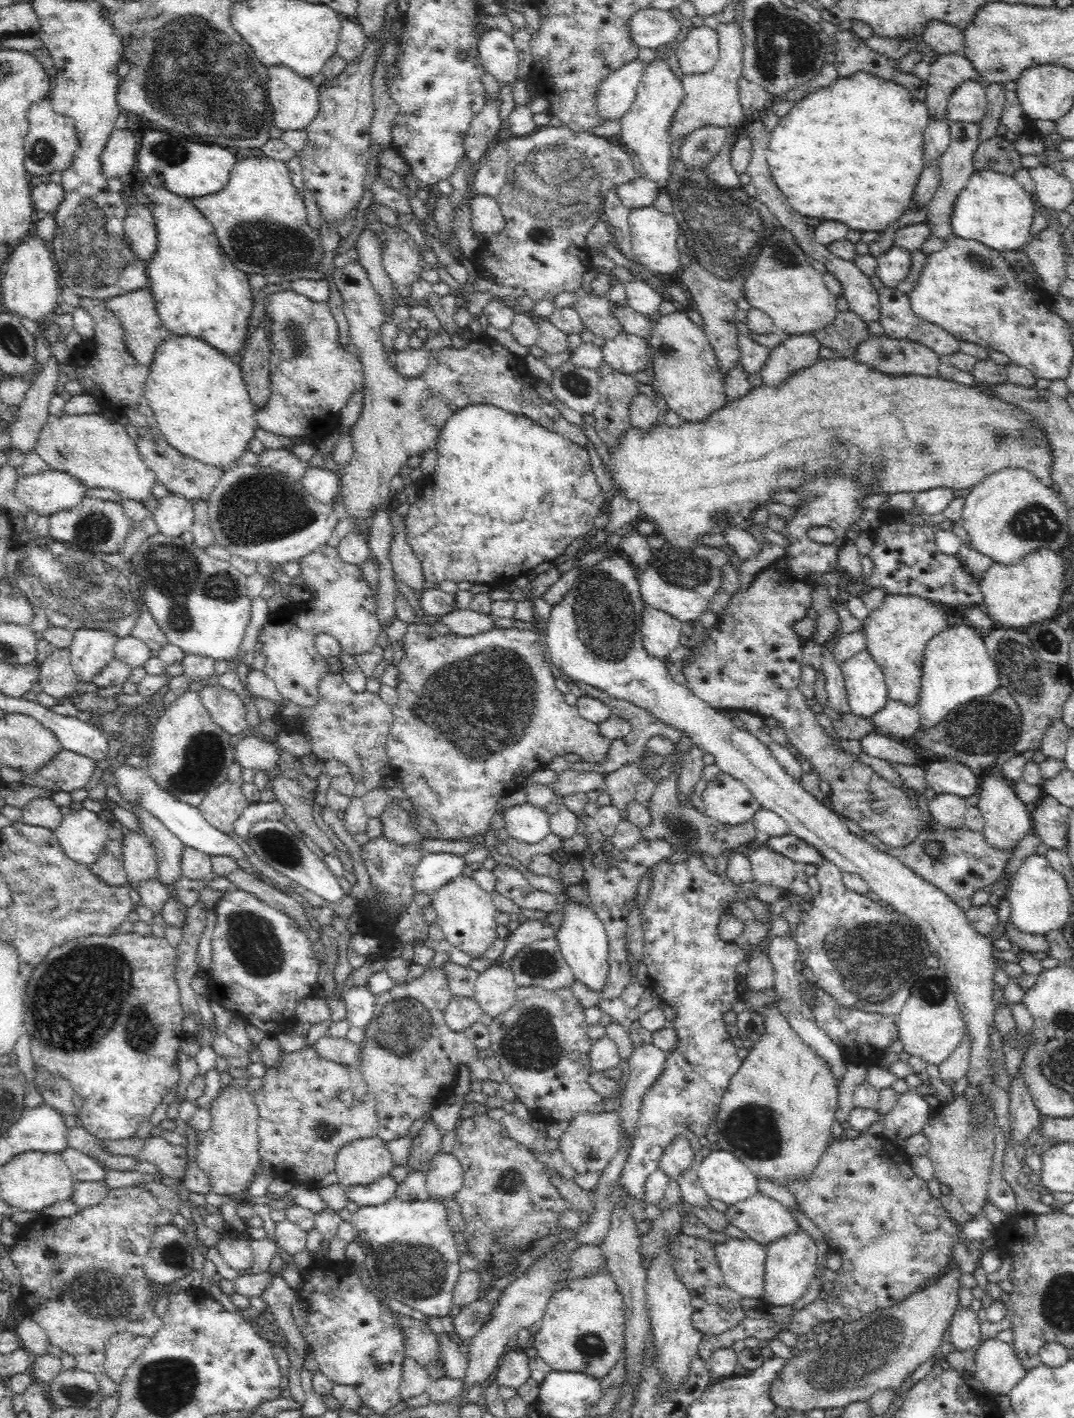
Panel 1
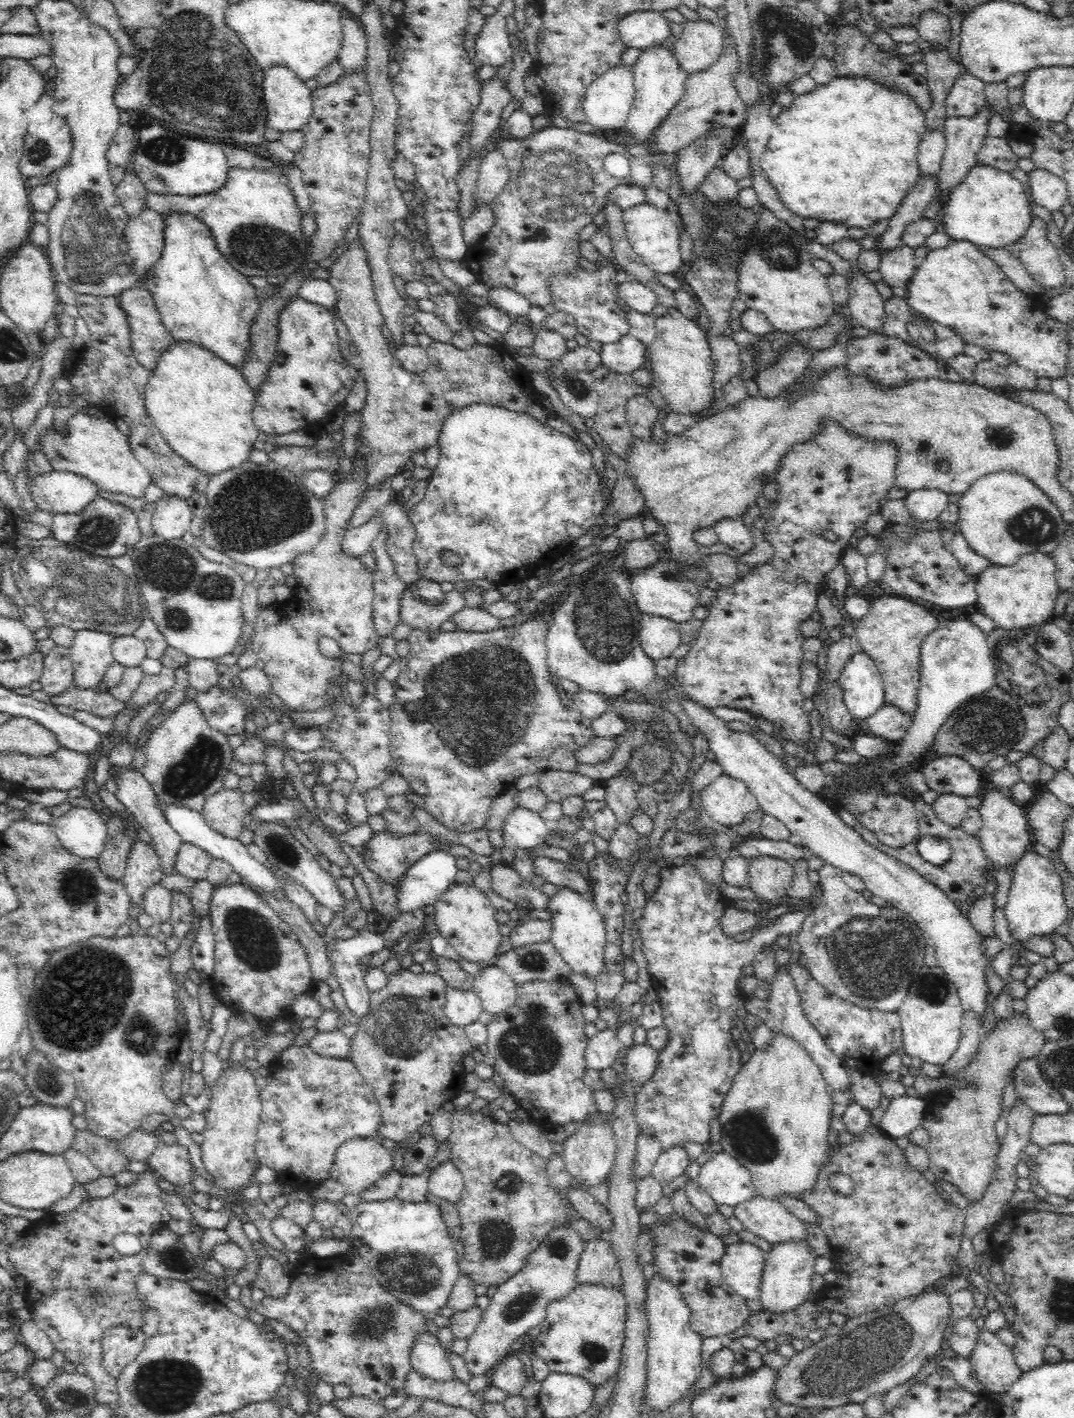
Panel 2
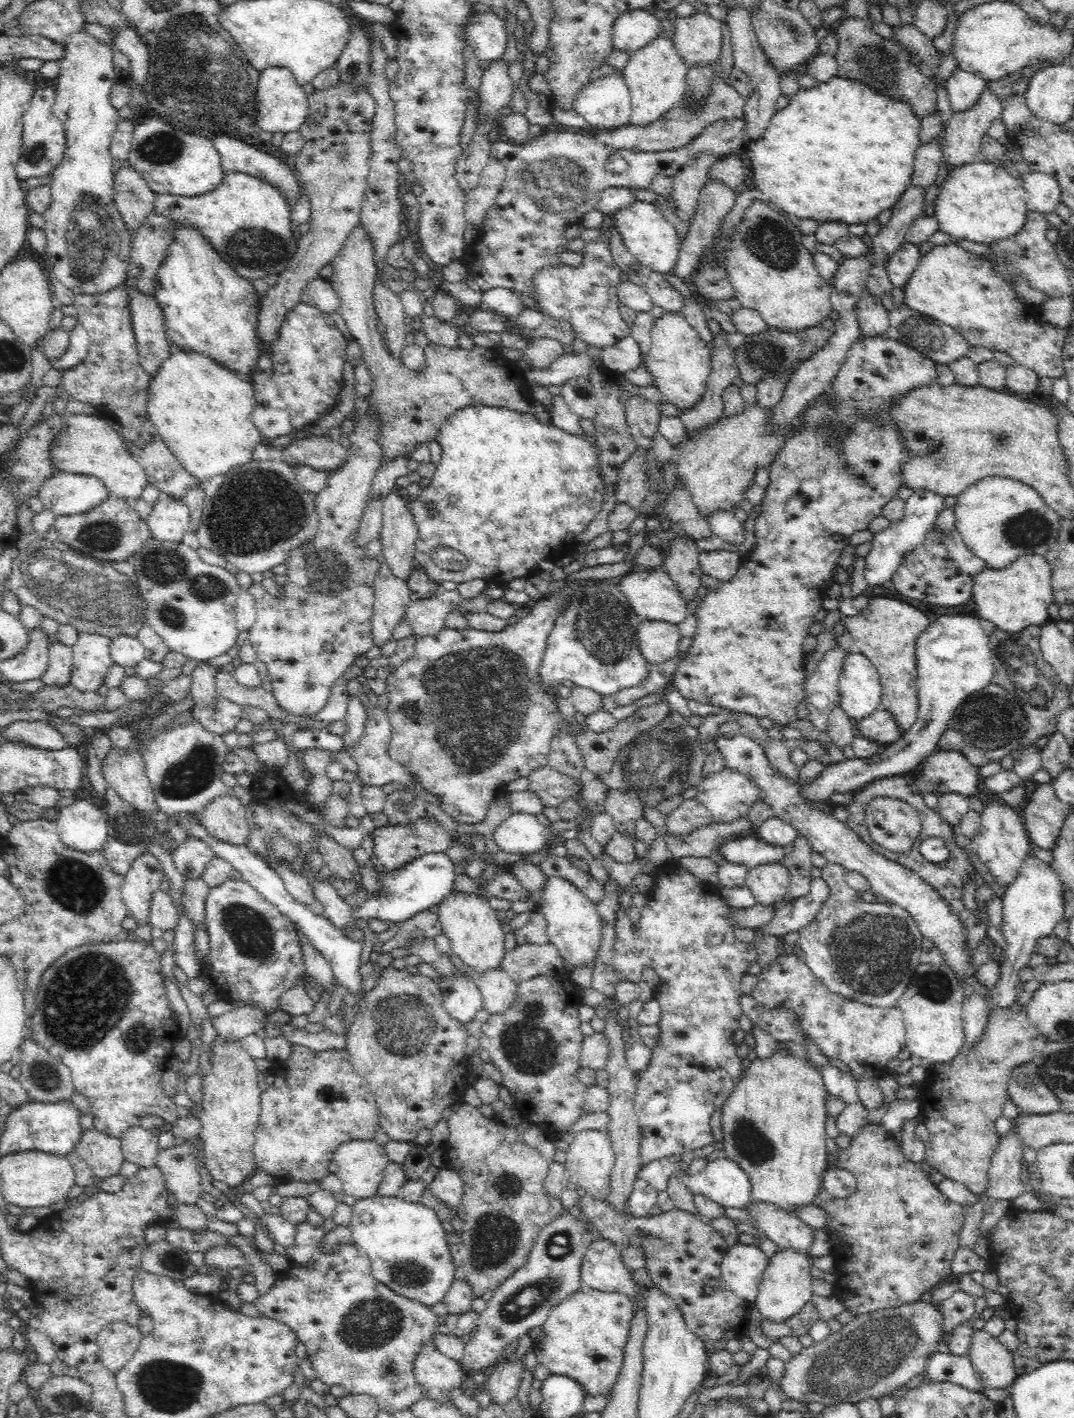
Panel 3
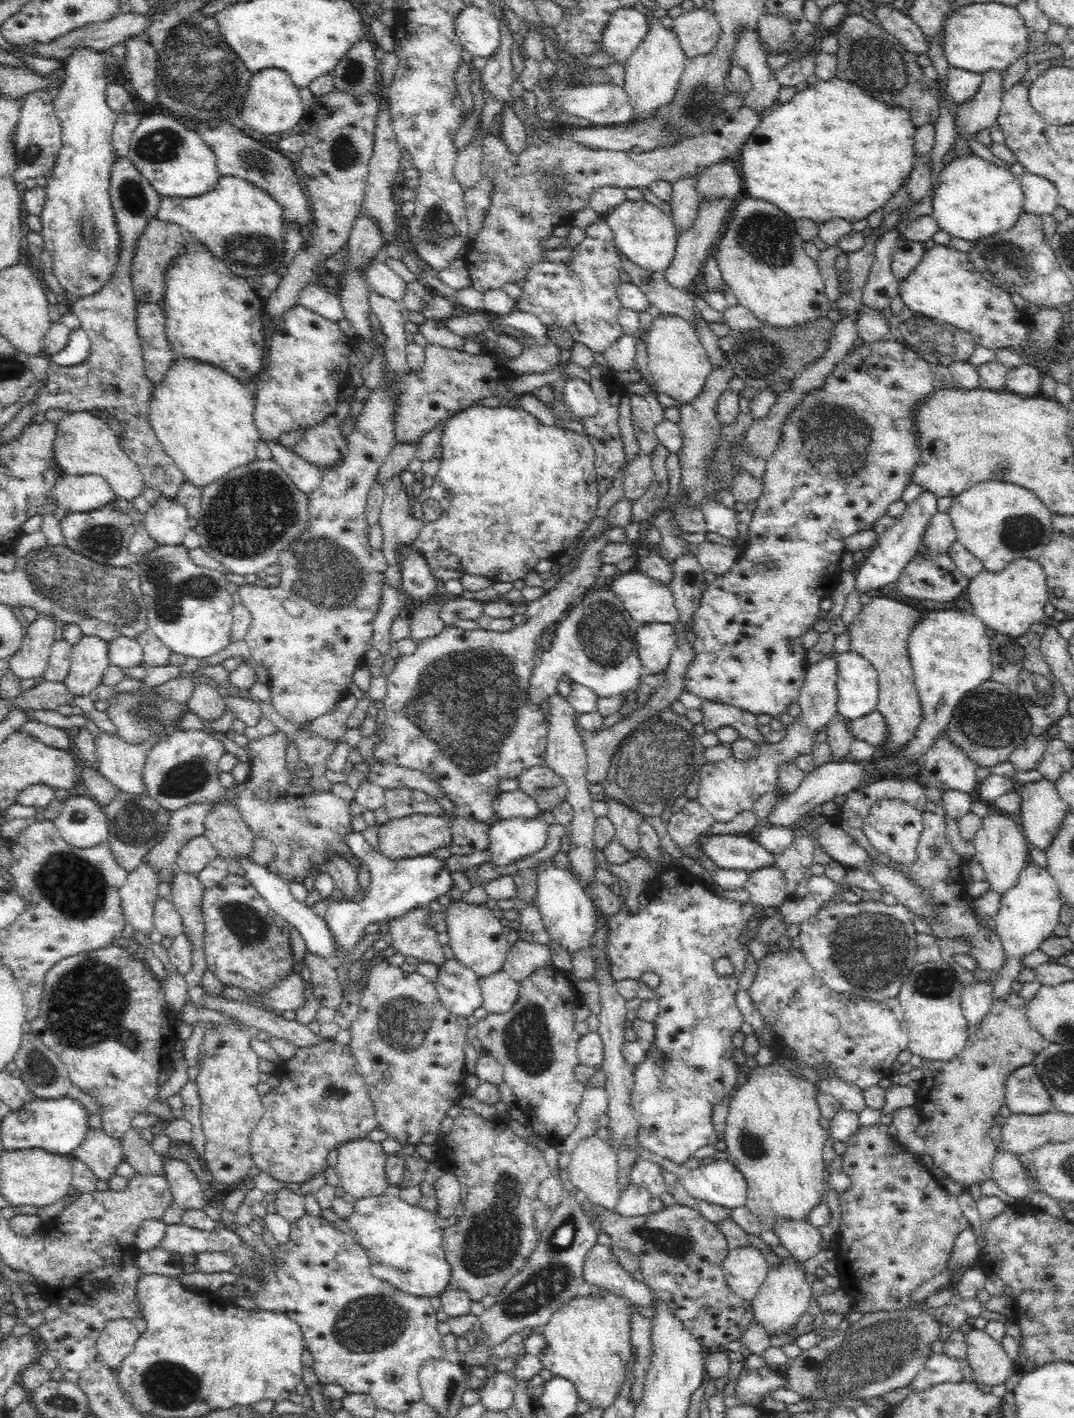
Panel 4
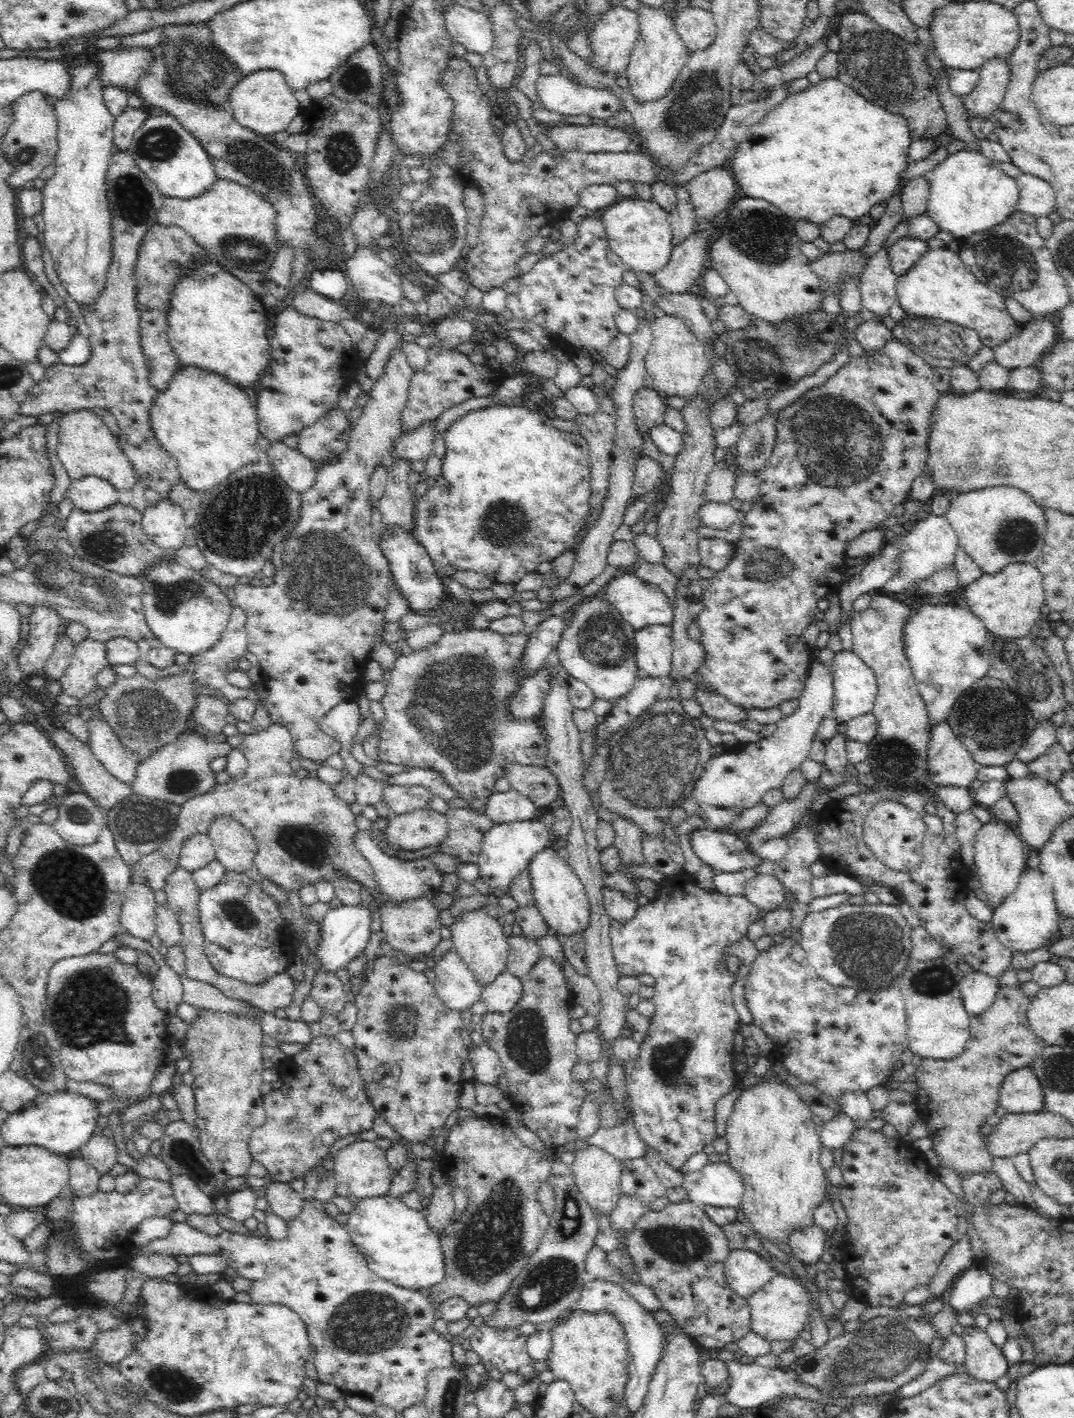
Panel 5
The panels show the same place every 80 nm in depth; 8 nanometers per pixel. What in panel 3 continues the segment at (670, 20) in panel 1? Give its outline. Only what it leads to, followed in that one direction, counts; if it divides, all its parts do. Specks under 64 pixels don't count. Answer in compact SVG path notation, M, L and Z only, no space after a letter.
M644 9L618 14L618 18L612 22L612 48L630 54L646 46L658 34L662 34L658 19Z

